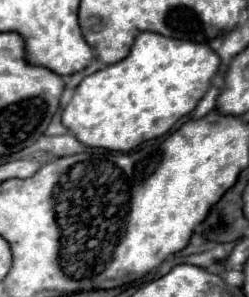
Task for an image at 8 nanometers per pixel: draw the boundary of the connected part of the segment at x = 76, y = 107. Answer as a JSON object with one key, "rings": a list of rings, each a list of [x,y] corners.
{"rings":[[[140,32],[130,54],[100,72],[86,76],[76,88],[72,100],[62,112],[62,124],[88,148],[106,148],[116,152],[130,152],[142,142],[160,138],[184,116],[188,116],[208,92],[214,74],[218,72],[220,58],[210,46],[194,44],[188,40],[174,40],[156,32]]]}

